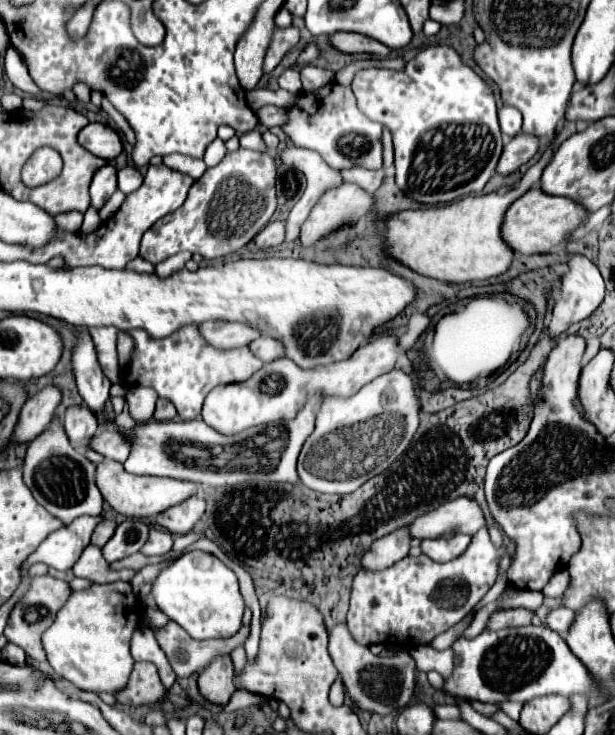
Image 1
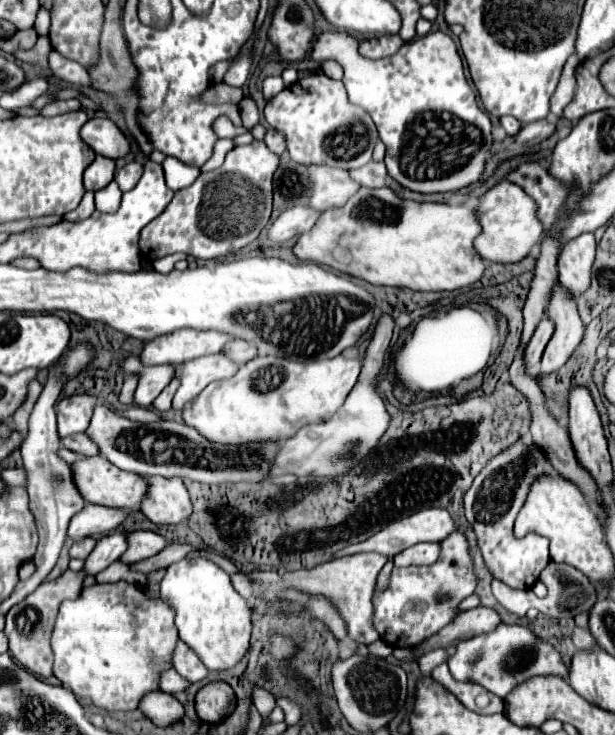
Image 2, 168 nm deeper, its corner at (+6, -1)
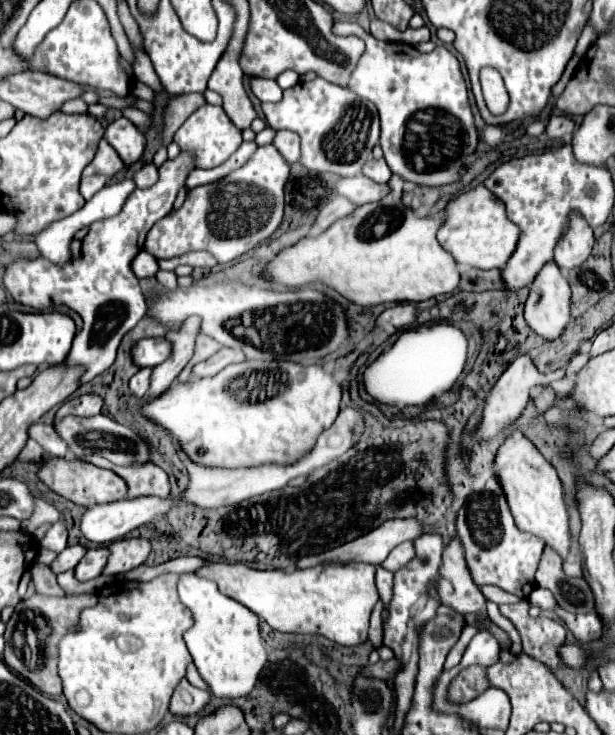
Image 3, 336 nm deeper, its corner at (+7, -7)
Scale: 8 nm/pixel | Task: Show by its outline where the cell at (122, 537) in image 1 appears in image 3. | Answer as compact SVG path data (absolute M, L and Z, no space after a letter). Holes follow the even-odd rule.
M106 546L102 548L94 548L94 550L88 550L88 554L80 560L80 564L74 568L76 572L76 580L80 582L86 582L86 580L92 580L92 578L98 578L106 566L106 560L110 556L110 550Z

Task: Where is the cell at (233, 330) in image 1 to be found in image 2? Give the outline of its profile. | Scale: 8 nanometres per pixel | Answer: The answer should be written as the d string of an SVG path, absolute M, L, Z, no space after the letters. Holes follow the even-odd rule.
M181 328L177 332L149 340L141 352L141 362L145 366L181 364L187 360L195 360L199 356L217 354L229 340L229 336L213 330Z

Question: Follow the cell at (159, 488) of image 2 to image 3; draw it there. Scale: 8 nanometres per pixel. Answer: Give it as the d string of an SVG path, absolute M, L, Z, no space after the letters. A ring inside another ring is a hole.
M90 456L90 462L96 466L102 466L102 468L108 468L108 470L116 472L120 478L124 478L128 484L128 498L138 498L138 496L168 498L170 496L168 474L162 468L158 468L156 464L114 466L112 462L108 462L100 456Z

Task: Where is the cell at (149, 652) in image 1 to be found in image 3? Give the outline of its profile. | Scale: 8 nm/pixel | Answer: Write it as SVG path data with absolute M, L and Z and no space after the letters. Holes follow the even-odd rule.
M184 678L180 680L180 684L176 686L172 700L170 700L170 712L172 714L182 714L182 716L190 716L200 712L210 700L210 692L208 690L198 690L194 686L190 686Z

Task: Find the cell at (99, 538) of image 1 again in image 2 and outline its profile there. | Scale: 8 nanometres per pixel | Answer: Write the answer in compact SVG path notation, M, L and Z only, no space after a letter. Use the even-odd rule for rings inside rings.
M83 538L83 540L77 540L73 542L73 546L69 548L69 558L81 558L85 560L89 556L89 552L95 548L95 540L93 538Z

